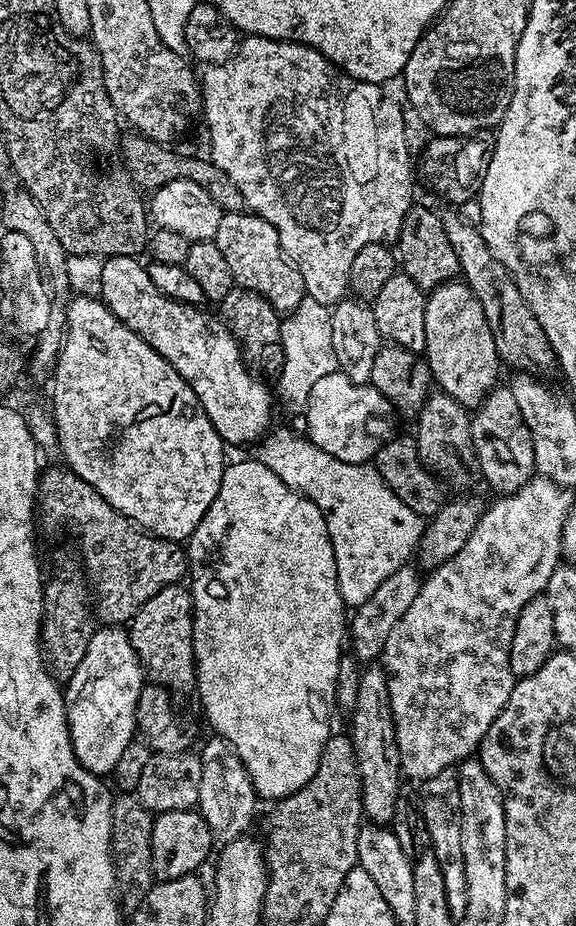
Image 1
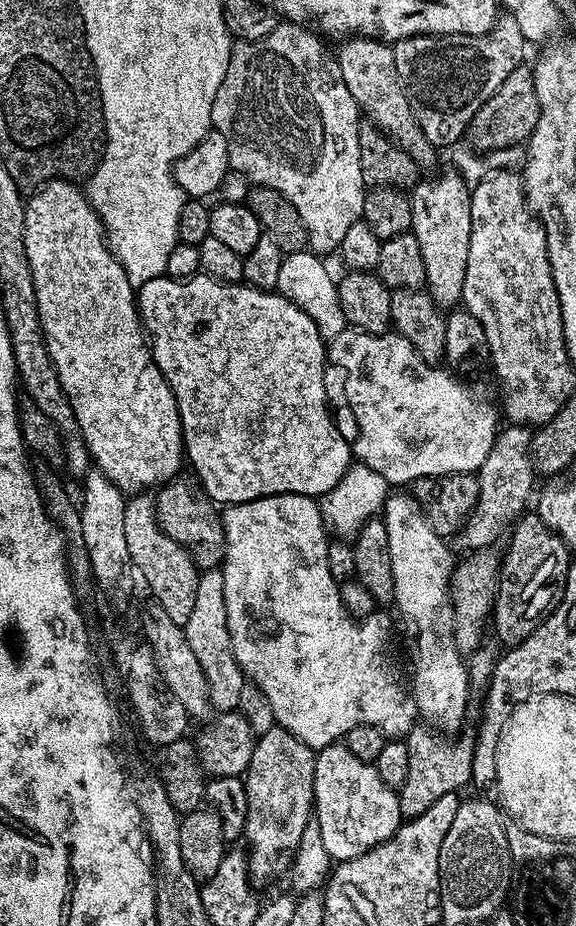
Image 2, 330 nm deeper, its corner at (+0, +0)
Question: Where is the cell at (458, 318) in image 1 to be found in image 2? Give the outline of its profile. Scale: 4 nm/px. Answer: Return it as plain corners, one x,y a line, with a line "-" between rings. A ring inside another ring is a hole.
455,171
448,172
441,180
432,180
429,184
417,183
411,189
412,202
412,235
418,238
418,246
422,246
422,262
426,262
426,290
441,310
452,310
463,301
464,283
466,282
466,254
470,250
470,195
469,185
463,176

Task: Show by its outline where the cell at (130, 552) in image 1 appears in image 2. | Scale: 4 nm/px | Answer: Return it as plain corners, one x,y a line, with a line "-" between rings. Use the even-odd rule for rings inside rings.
177,478
163,485
155,493
156,521
167,536
180,544
188,552
197,569
220,568
224,562
224,522
222,516
218,511
217,505
208,497
207,492
195,483
192,484
187,484
184,478

